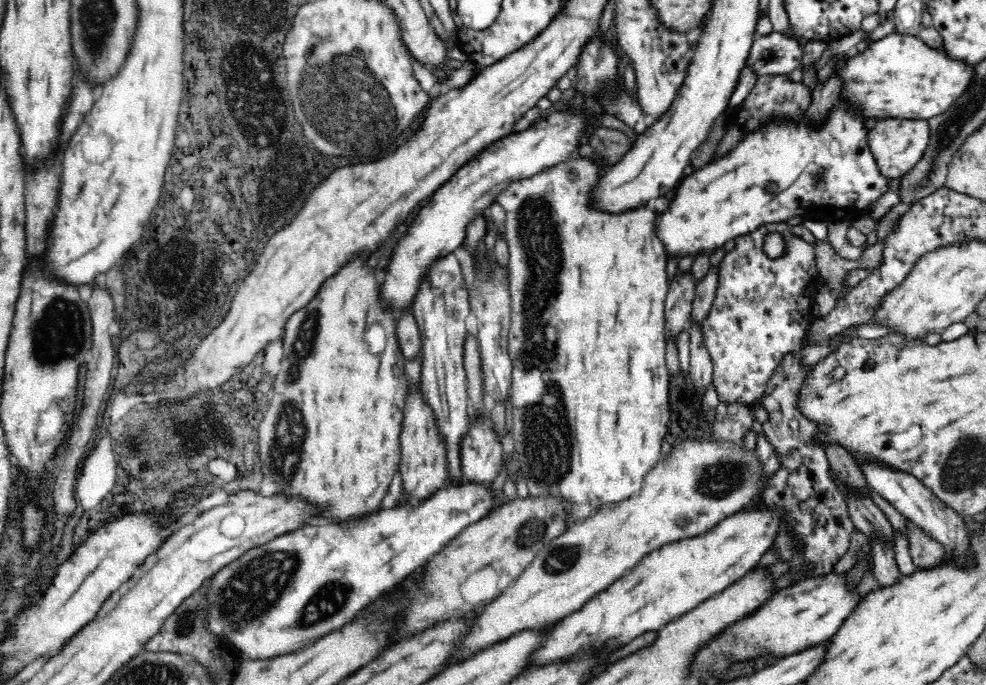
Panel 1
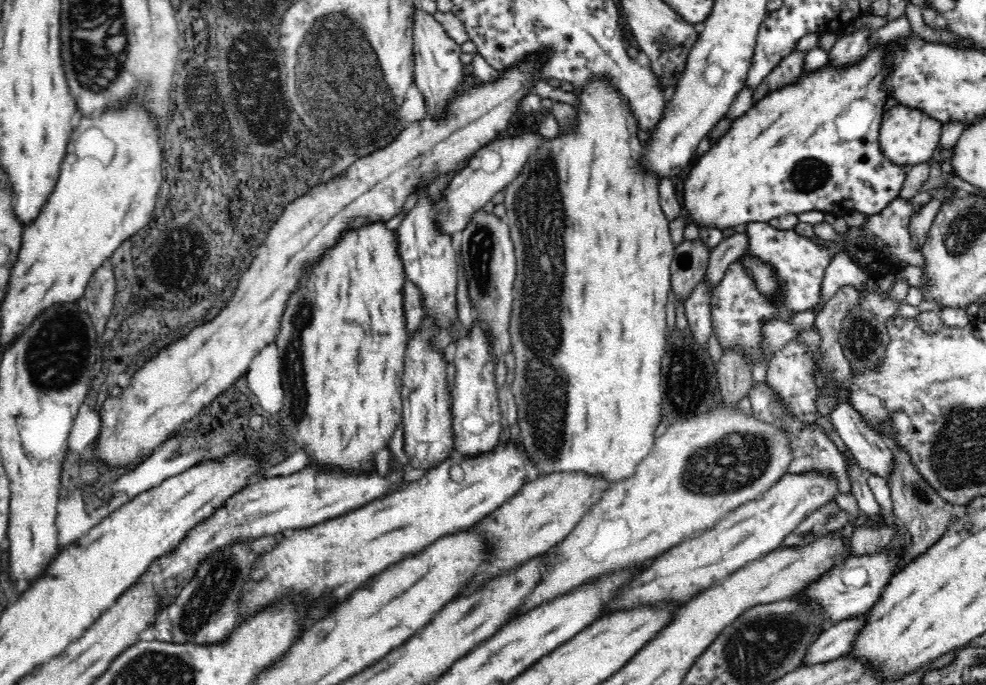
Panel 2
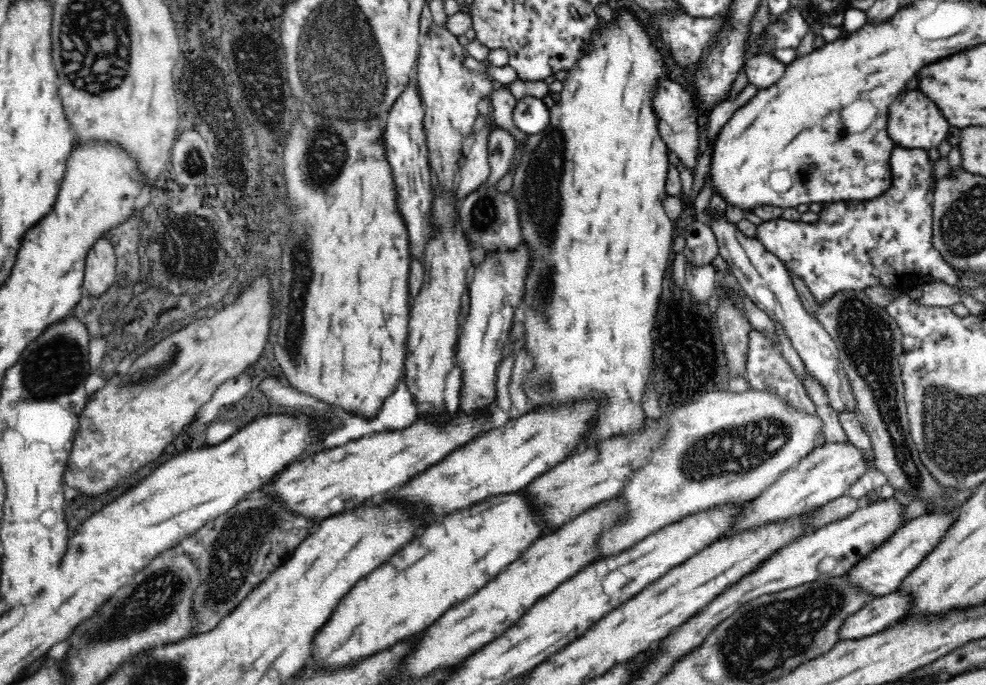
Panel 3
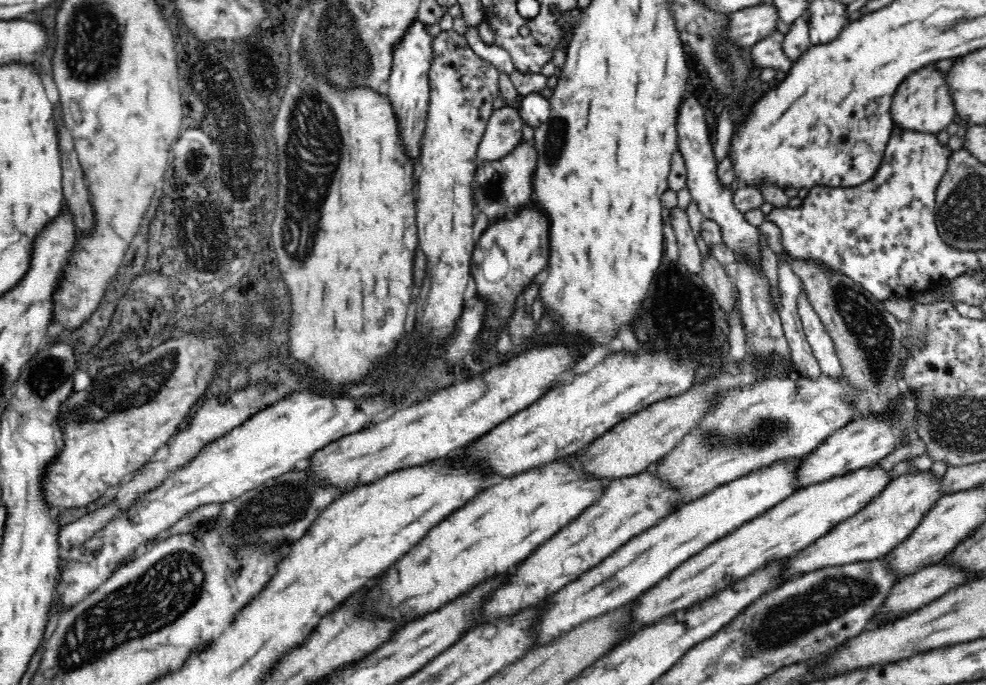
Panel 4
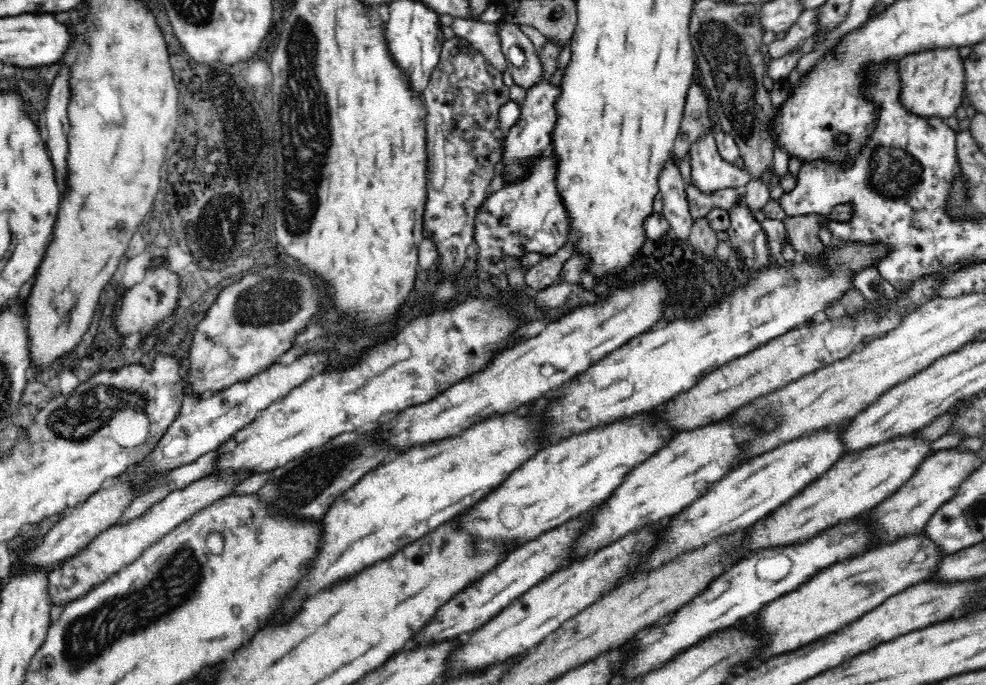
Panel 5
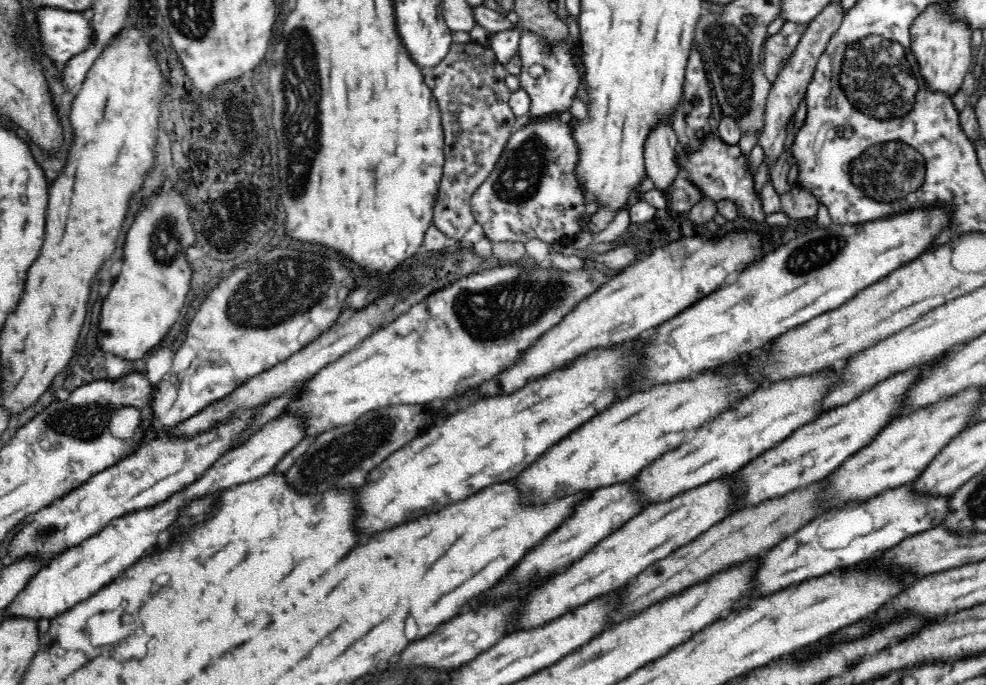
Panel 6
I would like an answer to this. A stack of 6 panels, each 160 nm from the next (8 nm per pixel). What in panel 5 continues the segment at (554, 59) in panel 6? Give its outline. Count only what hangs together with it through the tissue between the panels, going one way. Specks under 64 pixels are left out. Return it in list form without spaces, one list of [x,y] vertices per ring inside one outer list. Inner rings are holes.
[[[542,79],[538,84],[526,91],[525,102],[521,107],[520,120],[507,132],[502,142],[502,160],[500,160],[499,176],[504,183],[517,183],[531,172],[531,162],[543,159],[552,154],[552,128],[556,122],[556,100],[560,96],[560,86],[553,86]]]

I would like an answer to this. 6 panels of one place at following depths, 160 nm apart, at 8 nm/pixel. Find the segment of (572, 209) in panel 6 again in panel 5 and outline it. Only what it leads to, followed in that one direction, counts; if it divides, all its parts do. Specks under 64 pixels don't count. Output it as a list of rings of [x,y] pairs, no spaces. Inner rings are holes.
[[[556,155],[534,159],[531,172],[517,183],[504,183],[494,192],[486,204],[480,206],[475,216],[477,261],[490,262],[501,266],[506,258],[522,258],[528,253],[538,253],[546,257],[562,249],[571,237],[570,219],[562,197],[556,189]]]

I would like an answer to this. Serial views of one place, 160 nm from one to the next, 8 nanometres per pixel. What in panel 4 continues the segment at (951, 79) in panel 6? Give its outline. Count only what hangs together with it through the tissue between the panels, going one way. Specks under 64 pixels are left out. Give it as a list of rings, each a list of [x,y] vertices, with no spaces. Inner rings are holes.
[[[932,64],[910,74],[904,82],[901,82],[891,102],[891,119],[894,126],[918,133],[937,135],[942,130],[946,130],[950,123],[956,121],[950,90],[942,74],[943,72],[934,68]]]

